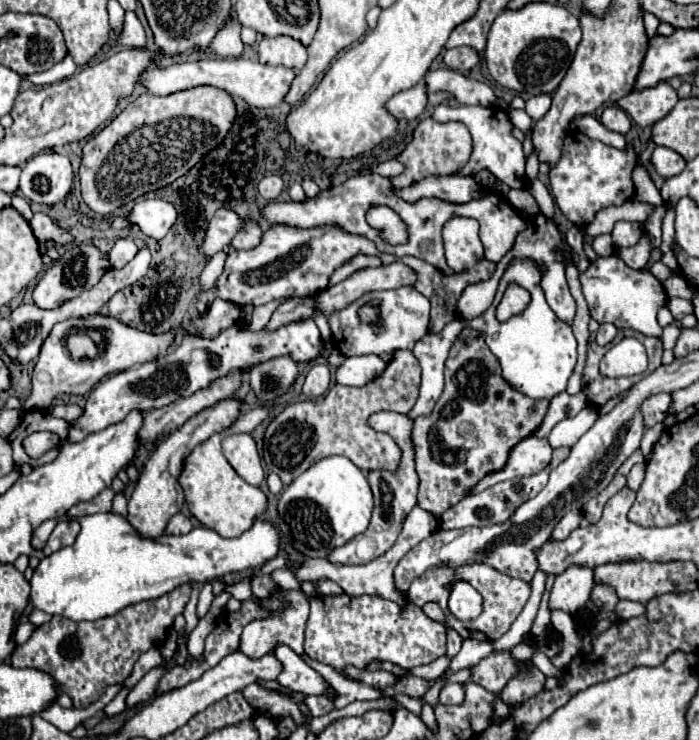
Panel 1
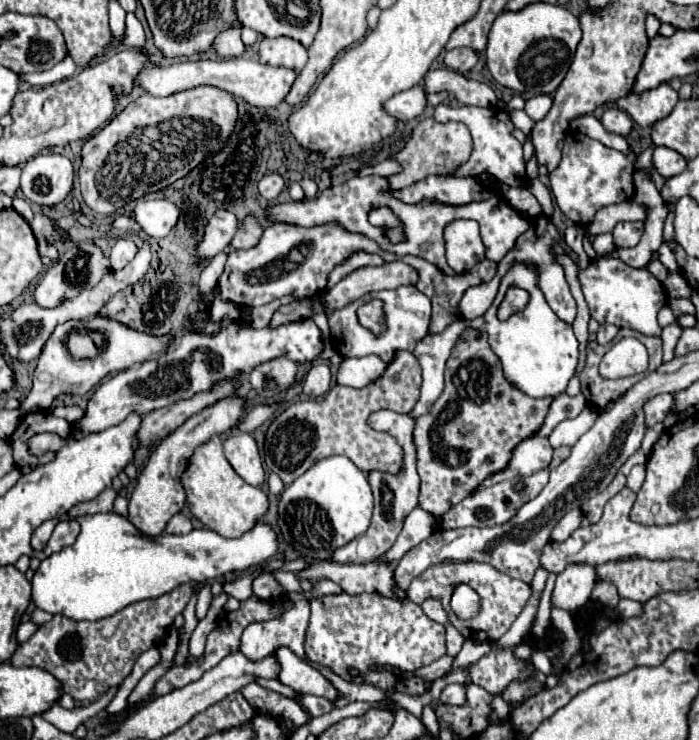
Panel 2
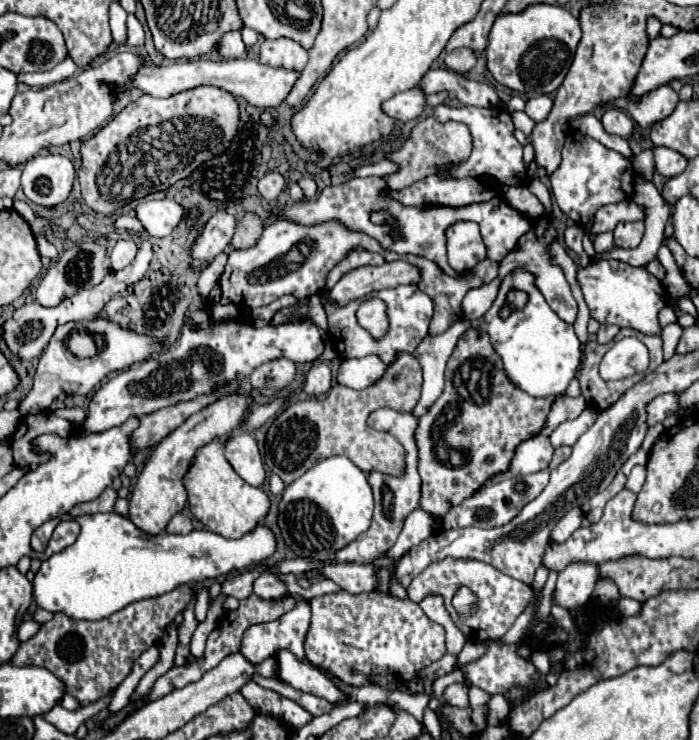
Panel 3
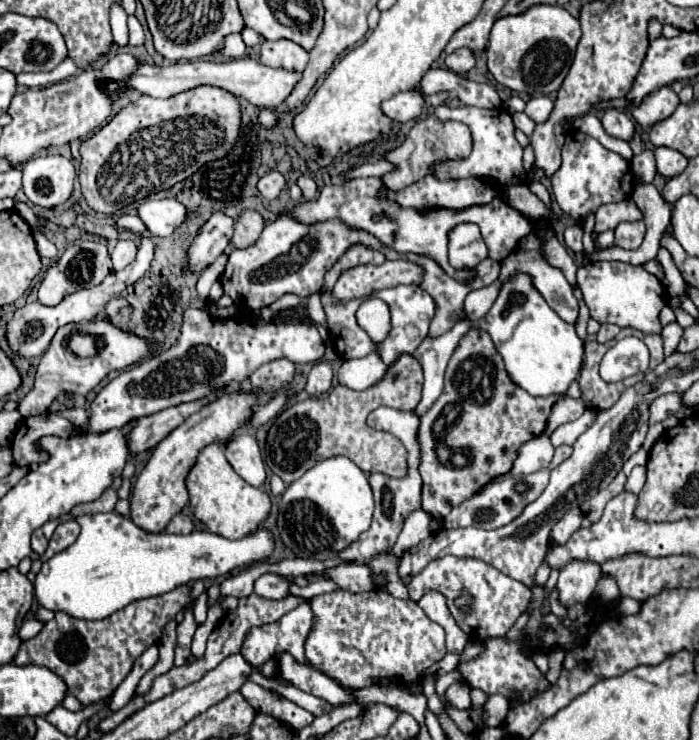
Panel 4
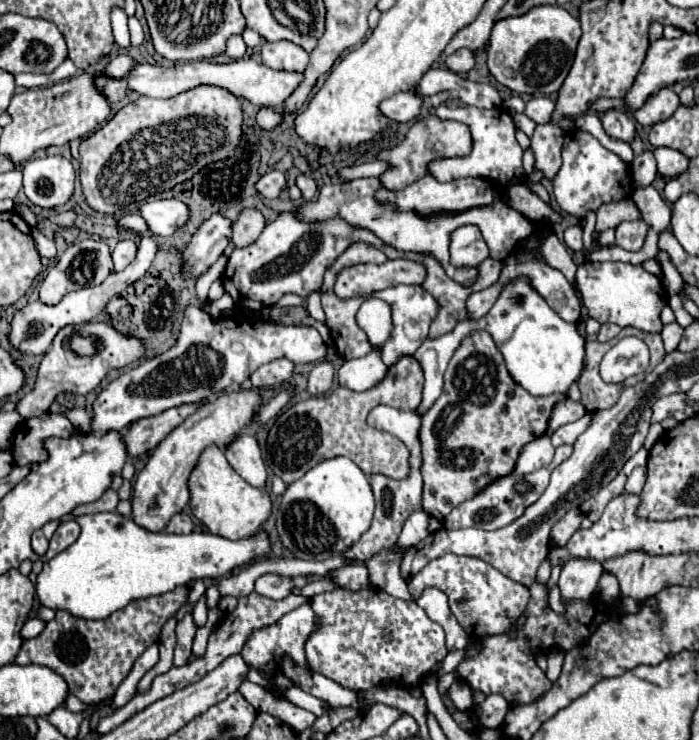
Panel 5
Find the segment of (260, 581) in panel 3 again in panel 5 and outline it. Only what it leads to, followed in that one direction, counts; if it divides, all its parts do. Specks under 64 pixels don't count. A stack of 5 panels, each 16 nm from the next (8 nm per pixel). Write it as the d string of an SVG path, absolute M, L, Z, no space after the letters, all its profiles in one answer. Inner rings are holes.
M264 574L256 580L256 592L260 592L266 598L282 600L288 594L292 594L292 588L304 588L306 586L304 576L276 576L276 574Z

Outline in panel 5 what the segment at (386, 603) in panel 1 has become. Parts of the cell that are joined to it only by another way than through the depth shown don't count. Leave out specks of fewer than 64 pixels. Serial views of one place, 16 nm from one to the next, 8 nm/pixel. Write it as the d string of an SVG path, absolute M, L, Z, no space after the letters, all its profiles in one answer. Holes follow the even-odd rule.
M336 588L330 592L316 594L310 600L310 606L322 618L322 628L314 632L306 642L308 666L314 672L342 684L344 688L352 688L358 692L358 690L372 690L376 686L392 682L398 688L412 690L422 686L424 680L430 676L430 670L438 662L442 662L444 656L448 654L442 626L430 620L428 614L416 602L394 598L384 590L368 588L352 592L346 588Z

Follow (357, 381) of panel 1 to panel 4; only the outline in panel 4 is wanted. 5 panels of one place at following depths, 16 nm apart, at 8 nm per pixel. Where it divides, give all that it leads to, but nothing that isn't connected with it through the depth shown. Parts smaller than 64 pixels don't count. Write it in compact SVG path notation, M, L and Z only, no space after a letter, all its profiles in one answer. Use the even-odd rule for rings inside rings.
M376 352L358 358L358 360L346 360L338 370L338 382L340 386L352 388L352 390L366 390L372 384L378 384L384 378L384 372L388 366L376 356Z

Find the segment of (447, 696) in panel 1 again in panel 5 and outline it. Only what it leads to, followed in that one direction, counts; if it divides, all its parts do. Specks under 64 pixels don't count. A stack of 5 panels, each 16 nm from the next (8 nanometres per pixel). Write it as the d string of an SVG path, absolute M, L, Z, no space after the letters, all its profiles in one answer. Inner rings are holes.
M454 682L452 686L450 686L450 698L452 698L452 702L460 708L460 710L470 710L472 706L474 706L474 698L472 698L472 688L468 688L468 684L464 684L464 682Z

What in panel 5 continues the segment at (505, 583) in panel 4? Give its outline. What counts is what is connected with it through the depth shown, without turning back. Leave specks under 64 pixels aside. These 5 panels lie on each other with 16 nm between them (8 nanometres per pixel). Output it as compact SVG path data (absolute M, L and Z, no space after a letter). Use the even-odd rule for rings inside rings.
M452 552L428 562L426 568L422 568L408 582L408 590L412 598L418 598L426 586L436 586L448 594L454 616L472 638L486 636L488 632L504 632L504 624L508 624L512 616L520 616L524 604L528 604L526 586L508 580L504 574L500 574L496 568L492 568L480 558L456 556Z

